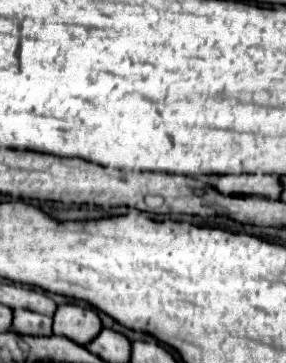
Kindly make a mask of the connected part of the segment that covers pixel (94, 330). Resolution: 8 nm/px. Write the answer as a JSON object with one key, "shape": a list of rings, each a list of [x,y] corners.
{"shape":[[[62,303],[54,313],[54,333],[74,339],[74,343],[86,345],[98,335],[100,329],[102,329],[100,317],[88,307]]]}

